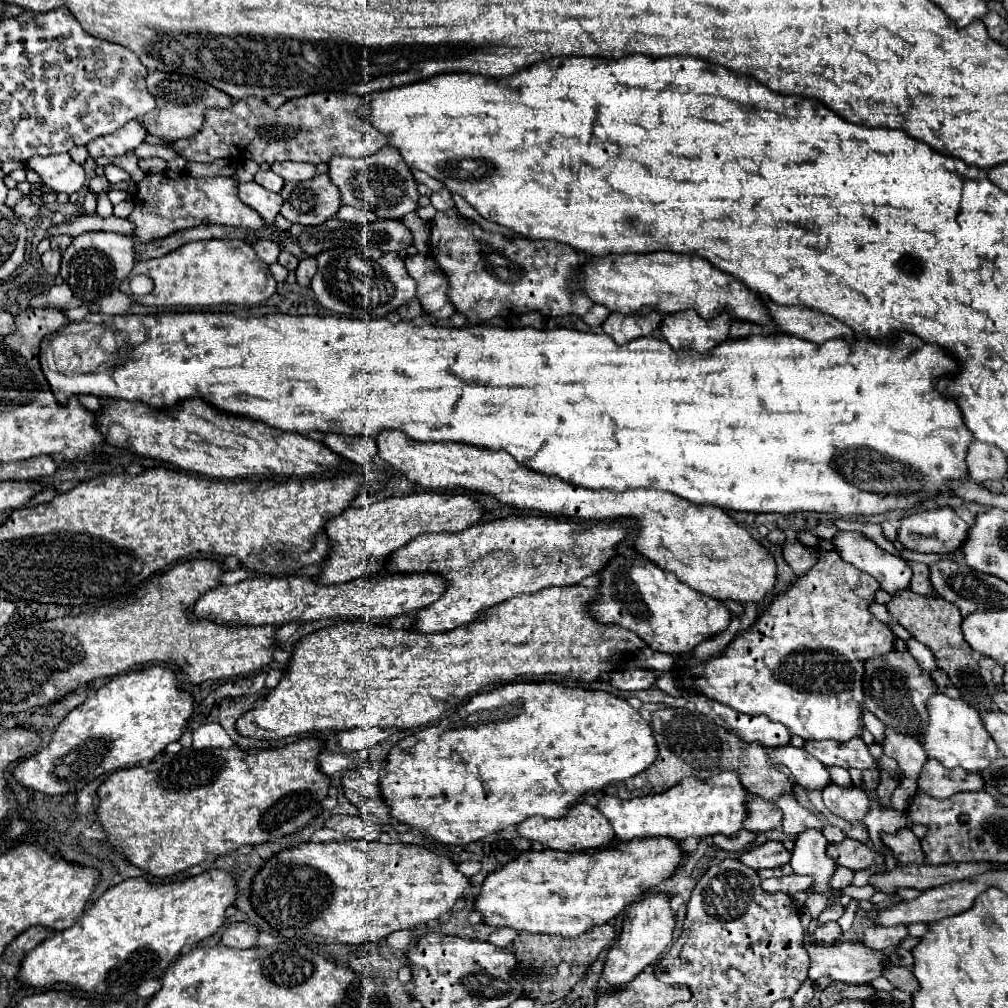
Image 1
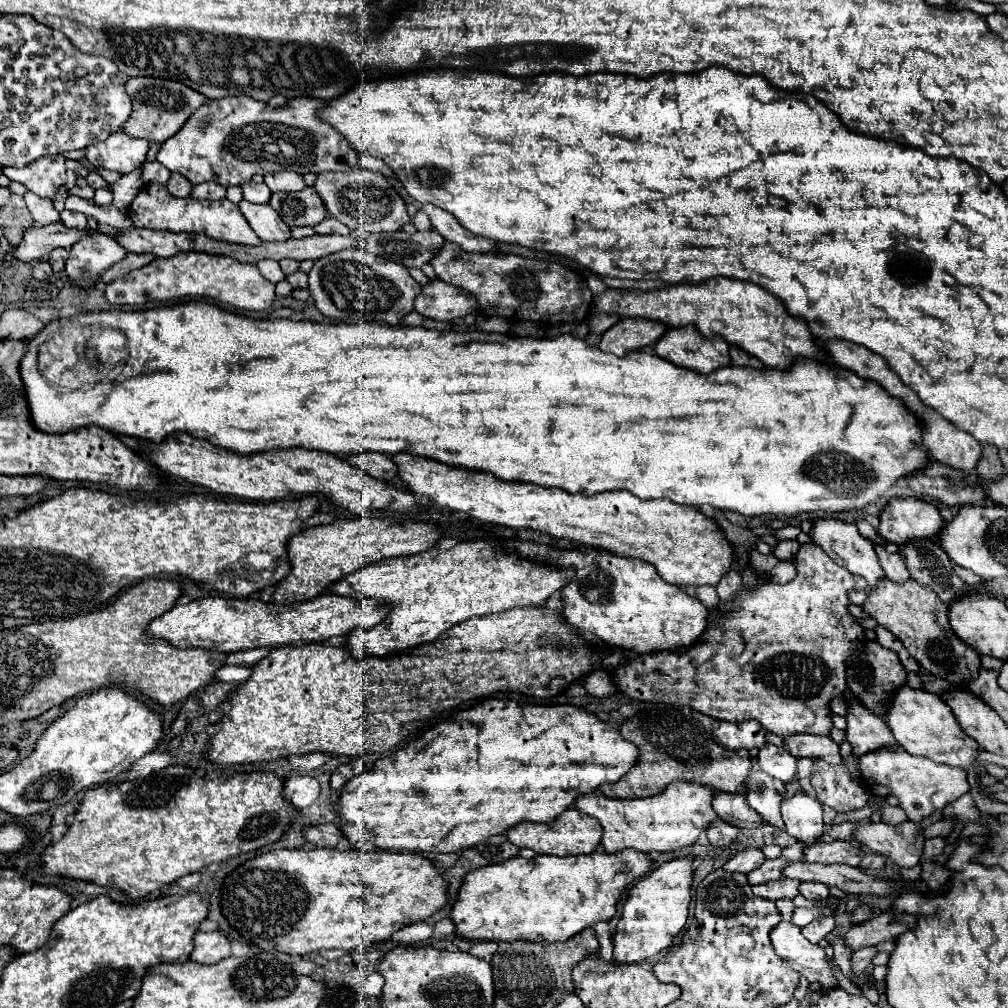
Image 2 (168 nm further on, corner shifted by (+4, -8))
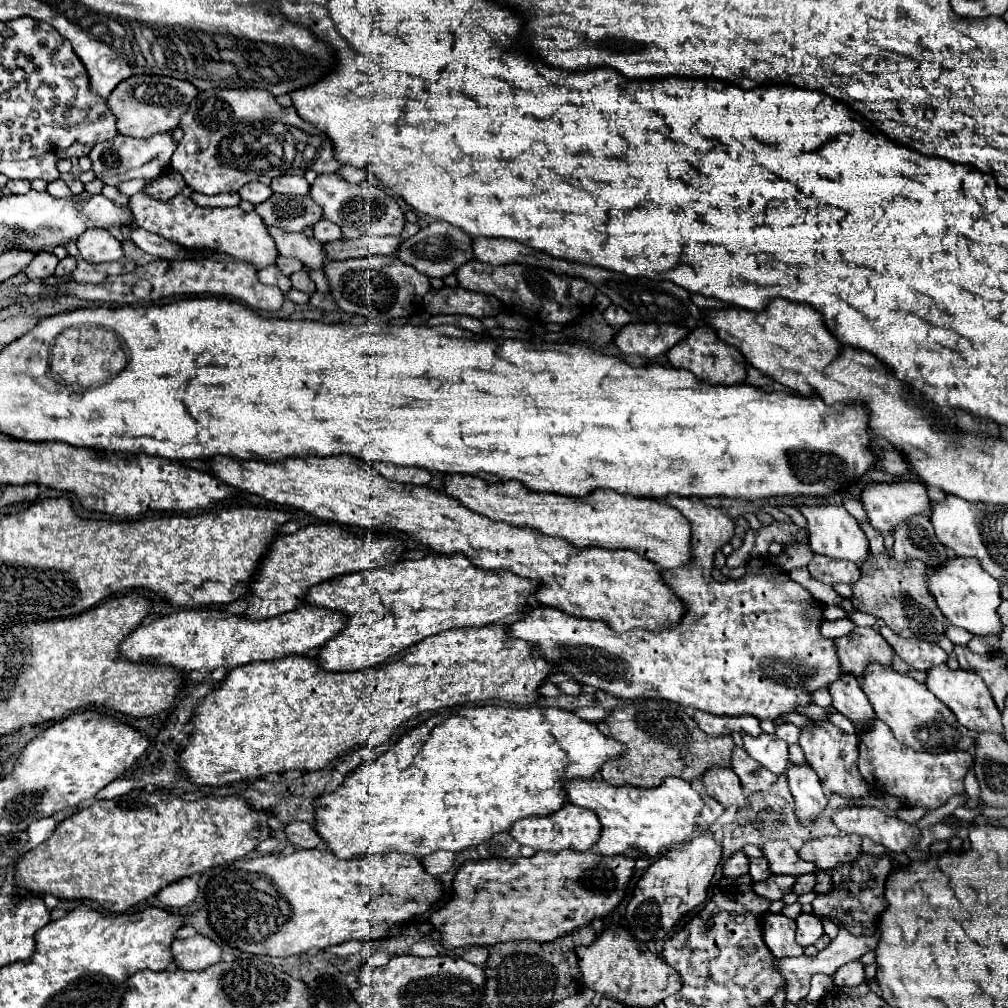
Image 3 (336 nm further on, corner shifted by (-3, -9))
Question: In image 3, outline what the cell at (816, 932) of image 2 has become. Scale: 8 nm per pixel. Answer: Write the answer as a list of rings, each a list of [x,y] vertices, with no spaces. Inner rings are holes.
[[[802,913],[798,919],[796,919],[796,941],[802,945],[802,947],[808,947],[808,945],[814,945],[822,935],[824,935],[824,925],[822,921],[816,917],[816,915],[808,915],[808,913]]]

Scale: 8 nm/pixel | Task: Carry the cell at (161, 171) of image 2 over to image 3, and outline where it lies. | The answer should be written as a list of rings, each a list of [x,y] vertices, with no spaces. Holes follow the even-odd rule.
[[[134,179],[134,181],[128,181],[128,183],[122,183],[122,185],[118,185],[116,189],[118,189],[122,195],[128,195],[128,197],[132,197],[132,195],[136,195],[138,191],[142,191],[146,183],[148,183],[148,181],[140,181],[140,179]]]

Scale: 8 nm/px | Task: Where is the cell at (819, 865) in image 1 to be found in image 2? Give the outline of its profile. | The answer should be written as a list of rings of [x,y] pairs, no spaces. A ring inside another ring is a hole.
[[[795,794],[783,802],[783,820],[787,834],[803,842],[805,848],[819,842],[823,836],[823,812],[815,796]]]

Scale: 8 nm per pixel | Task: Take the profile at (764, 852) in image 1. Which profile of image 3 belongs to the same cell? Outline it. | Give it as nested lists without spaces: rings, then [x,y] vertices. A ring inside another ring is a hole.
[[[742,851],[732,853],[724,863],[722,863],[722,873],[726,877],[740,877],[748,873],[748,859]]]

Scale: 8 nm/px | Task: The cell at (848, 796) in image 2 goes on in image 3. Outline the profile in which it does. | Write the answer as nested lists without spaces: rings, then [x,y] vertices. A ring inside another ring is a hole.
[[[812,719],[812,727],[802,727],[800,735],[800,747],[804,751],[806,761],[810,767],[820,775],[820,781],[826,785],[828,791],[840,793],[842,797],[868,797],[870,785],[860,777],[860,771],[856,769],[856,735],[848,735],[830,721],[820,721]]]

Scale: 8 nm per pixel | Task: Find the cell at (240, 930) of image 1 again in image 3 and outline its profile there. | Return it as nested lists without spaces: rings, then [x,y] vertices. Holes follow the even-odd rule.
[[[204,935],[172,941],[172,957],[178,969],[202,971],[220,961],[222,949]]]

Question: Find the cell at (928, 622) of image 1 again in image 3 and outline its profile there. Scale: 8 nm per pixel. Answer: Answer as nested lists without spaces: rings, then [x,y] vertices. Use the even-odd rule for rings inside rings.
[[[870,555],[862,565],[860,565],[860,579],[852,585],[852,597],[850,603],[856,611],[862,613],[870,613],[878,619],[882,619],[896,635],[900,637],[920,637],[920,639],[928,639],[932,643],[936,643],[936,635],[944,633],[944,615],[940,613],[936,601],[932,601],[932,595],[928,593],[926,587],[926,565],[920,559],[912,559],[912,561],[896,561],[892,555]]]

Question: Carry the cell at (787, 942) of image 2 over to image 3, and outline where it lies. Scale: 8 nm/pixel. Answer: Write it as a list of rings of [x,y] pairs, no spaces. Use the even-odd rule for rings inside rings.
[[[766,913],[762,919],[764,943],[774,957],[796,957],[804,953],[804,947],[796,943],[796,921],[786,915]]]

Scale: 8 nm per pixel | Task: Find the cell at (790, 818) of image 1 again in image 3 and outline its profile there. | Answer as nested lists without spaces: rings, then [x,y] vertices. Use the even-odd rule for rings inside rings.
[[[742,747],[732,749],[730,761],[734,773],[740,777],[742,785],[748,787],[748,791],[764,791],[778,779],[774,773],[768,773],[768,769],[764,769],[758,761],[748,757],[748,753]]]

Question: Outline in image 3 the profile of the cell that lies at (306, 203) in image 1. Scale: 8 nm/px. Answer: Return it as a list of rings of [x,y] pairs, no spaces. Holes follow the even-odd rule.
[[[272,195],[268,201],[256,205],[256,213],[262,217],[264,225],[282,231],[302,231],[306,225],[316,225],[322,219],[322,209],[310,195]]]

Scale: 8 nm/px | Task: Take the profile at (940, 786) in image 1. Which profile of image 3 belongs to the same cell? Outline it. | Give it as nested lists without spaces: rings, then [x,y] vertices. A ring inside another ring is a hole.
[[[876,719],[866,729],[856,729],[858,735],[858,771],[872,785],[880,787],[888,795],[900,799],[906,807],[938,809],[950,797],[964,793],[964,775],[972,763],[972,755],[966,751],[948,753],[926,753],[914,751],[892,737],[888,725]]]

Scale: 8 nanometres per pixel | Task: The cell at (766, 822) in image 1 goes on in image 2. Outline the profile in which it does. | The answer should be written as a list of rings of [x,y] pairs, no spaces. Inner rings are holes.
[[[717,792],[713,808],[717,808],[721,820],[731,822],[737,828],[757,828],[763,824],[763,818],[749,806],[743,794]]]

